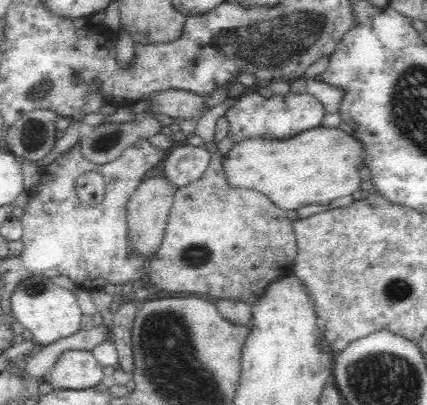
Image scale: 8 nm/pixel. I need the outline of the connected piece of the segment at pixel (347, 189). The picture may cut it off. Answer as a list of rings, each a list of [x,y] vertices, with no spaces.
[[[338,127],[309,129],[285,140],[270,138],[248,138],[230,148],[221,157],[226,172],[226,182],[232,188],[254,189],[270,198],[280,209],[295,210],[304,205],[322,205],[333,199],[352,195],[361,187],[360,169],[362,168],[364,146],[353,134],[346,134]]]

